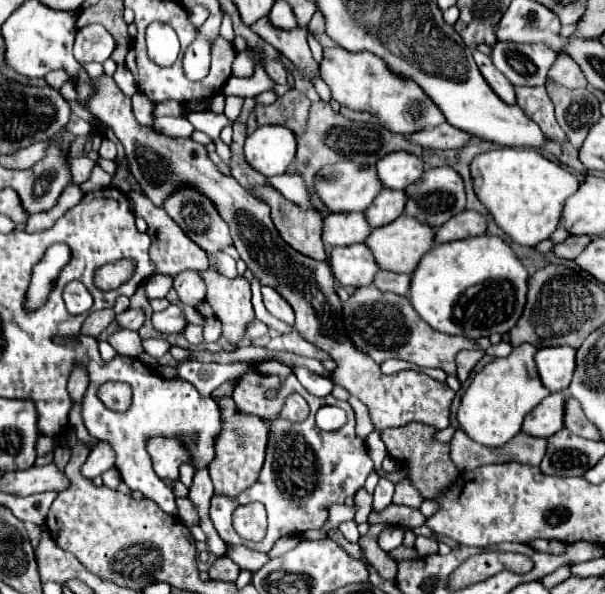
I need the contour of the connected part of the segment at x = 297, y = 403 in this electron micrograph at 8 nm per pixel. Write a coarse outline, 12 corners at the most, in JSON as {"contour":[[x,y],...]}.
{"contour":[[292,393],[282,409],[282,417],[304,421],[308,403]]}

